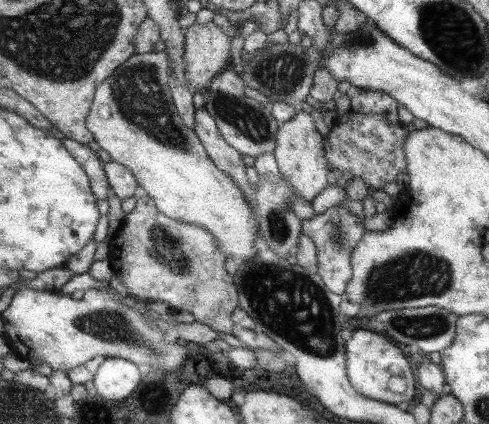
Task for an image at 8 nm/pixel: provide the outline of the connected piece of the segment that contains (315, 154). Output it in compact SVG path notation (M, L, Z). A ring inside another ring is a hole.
M304 111L295 113L292 118L279 125L279 131L276 133L274 139L275 148L272 154L274 155L278 172L294 188L297 197L310 202L329 184L329 167L327 166L325 148L323 147L324 138L315 129L313 118L309 113Z

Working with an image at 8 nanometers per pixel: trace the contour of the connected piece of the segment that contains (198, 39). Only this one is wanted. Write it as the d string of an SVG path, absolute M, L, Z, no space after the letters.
M212 22L196 24L183 30L185 80L191 91L205 92L213 76L223 70L229 58L229 38Z

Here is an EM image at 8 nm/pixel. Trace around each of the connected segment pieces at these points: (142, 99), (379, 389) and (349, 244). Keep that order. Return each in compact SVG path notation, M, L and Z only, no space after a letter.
M137 52L132 58L126 60L112 77L107 78L95 93L94 104L91 107L91 112L86 118L86 125L91 129L94 134L94 140L99 144L101 149L109 154L113 162L127 166L131 170L131 174L134 175L134 179L143 190L145 194L153 200L157 209L166 215L167 218L183 221L187 224L194 224L204 228L214 235L215 242L218 244L218 249L222 251L224 255L235 259L236 262L241 262L243 259L250 259L254 257L257 247L262 246L260 241L255 238L255 222L251 218L251 212L249 212L249 206L247 206L247 200L245 200L245 194L242 194L241 189L237 183L233 181L229 175L225 175L218 169L211 161L210 156L206 154L205 148L201 144L201 140L198 138L192 130L189 130L185 123L182 122L180 115L177 113L172 96L169 90L167 90L167 74L169 74L169 62L165 52L147 52L138 54Z
M363 329L352 332L346 342L346 369L347 378L351 378L351 386L355 386L355 390L367 398L397 406L399 402L411 400L415 394L415 380L409 362L399 348L381 338L379 333L373 334Z
M346 203L332 206L325 212L311 218L300 219L300 232L308 236L317 247L317 273L327 287L327 291L334 294L345 294L346 286L352 277L350 254L362 238L363 228L357 218L351 216L346 209Z

